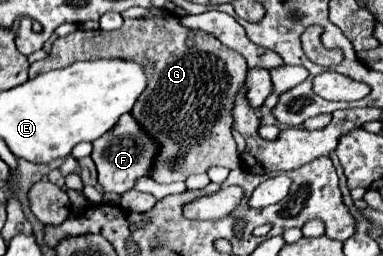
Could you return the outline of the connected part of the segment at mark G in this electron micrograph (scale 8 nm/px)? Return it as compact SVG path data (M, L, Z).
M141 17L141 19L125 19L121 29L115 31L83 31L77 29L69 33L67 37L55 39L49 55L41 61L31 63L29 77L37 77L39 73L51 71L51 69L63 69L75 61L85 59L137 59L145 63L145 73L149 75L149 87L143 91L141 99L133 107L133 117L139 119L141 125L145 125L145 131L149 131L163 147L155 159L155 167L151 173L153 181L185 181L189 175L195 173L207 173L209 167L227 167L237 169L241 167L241 159L237 153L237 145L231 135L231 109L233 109L233 97L241 89L247 77L247 63L245 57L229 47L225 47L217 37L205 33L187 29L179 23L179 19L161 19L161 17Z

